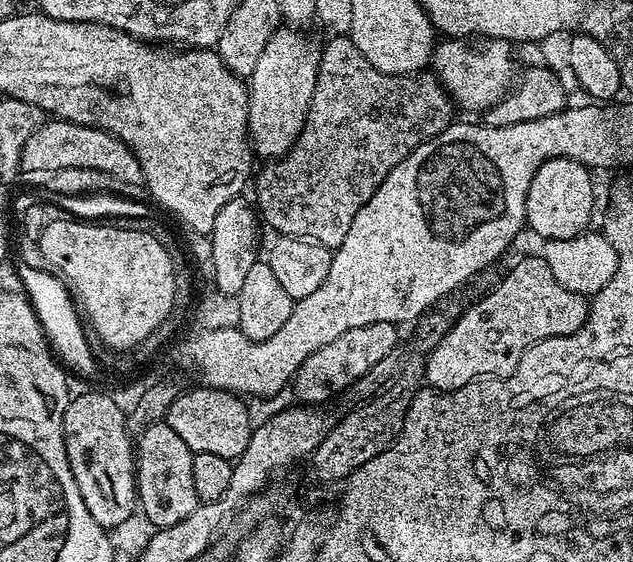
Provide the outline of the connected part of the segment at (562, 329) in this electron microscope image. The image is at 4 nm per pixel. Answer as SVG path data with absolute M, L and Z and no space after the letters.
M541 256L522 258L502 279L495 290L490 290L479 302L474 302L459 318L453 319L450 330L432 348L432 352L424 358L424 382L431 391L445 392L459 390L464 384L477 382L484 378L506 378L520 364L520 356L532 344L545 338L556 336L572 336L586 322L590 315L590 302L587 295L568 292L556 276L552 276L552 268Z

